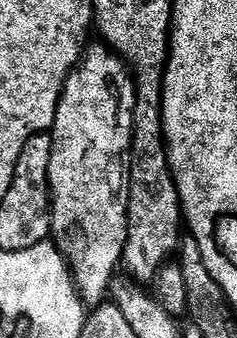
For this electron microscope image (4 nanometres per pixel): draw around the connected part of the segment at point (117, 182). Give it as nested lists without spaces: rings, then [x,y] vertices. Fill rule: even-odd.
[[[96,43],[84,50],[83,56],[77,62],[61,92],[61,98],[57,104],[55,123],[51,130],[53,146],[51,147],[51,167],[49,168],[49,184],[47,186],[51,198],[51,240],[57,246],[57,250],[65,256],[65,262],[69,264],[69,270],[73,273],[73,280],[77,282],[77,291],[81,294],[86,306],[96,307],[110,296],[116,271],[122,264],[125,256],[125,244],[129,238],[129,187],[127,184],[127,162],[133,148],[133,112],[137,106],[137,87],[126,62],[118,57],[108,45]]]

